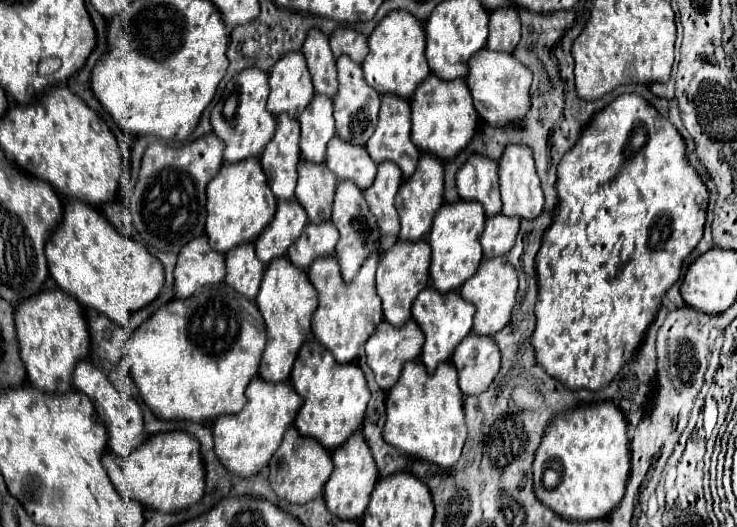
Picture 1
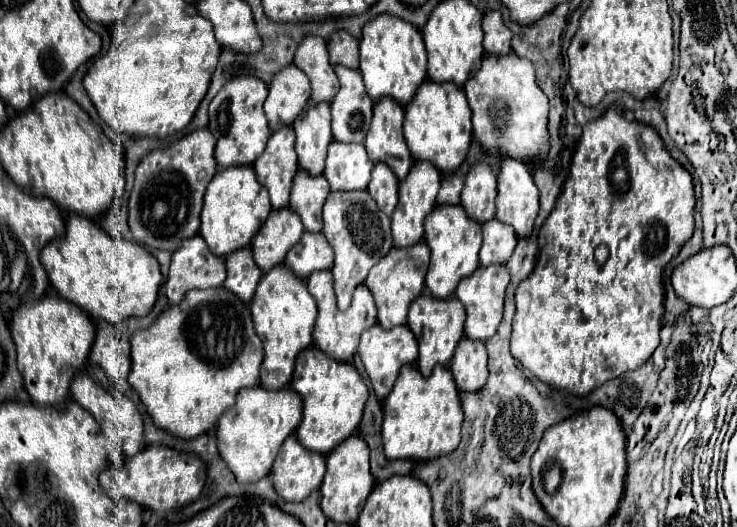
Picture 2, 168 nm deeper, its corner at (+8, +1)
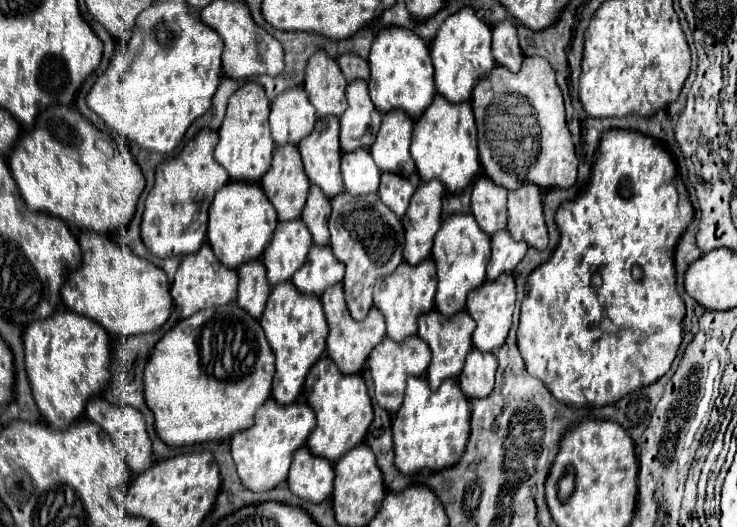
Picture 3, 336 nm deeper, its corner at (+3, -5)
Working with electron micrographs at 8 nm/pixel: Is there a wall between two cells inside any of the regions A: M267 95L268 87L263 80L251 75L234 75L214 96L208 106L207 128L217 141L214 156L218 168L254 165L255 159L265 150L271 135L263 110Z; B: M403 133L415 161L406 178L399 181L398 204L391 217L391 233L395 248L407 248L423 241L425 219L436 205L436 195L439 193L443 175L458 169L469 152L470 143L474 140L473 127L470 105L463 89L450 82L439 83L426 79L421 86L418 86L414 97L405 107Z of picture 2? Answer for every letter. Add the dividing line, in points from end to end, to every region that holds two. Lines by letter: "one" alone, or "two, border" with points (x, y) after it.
A: one
B: two, border (415, 161), (431, 161), (443, 174)

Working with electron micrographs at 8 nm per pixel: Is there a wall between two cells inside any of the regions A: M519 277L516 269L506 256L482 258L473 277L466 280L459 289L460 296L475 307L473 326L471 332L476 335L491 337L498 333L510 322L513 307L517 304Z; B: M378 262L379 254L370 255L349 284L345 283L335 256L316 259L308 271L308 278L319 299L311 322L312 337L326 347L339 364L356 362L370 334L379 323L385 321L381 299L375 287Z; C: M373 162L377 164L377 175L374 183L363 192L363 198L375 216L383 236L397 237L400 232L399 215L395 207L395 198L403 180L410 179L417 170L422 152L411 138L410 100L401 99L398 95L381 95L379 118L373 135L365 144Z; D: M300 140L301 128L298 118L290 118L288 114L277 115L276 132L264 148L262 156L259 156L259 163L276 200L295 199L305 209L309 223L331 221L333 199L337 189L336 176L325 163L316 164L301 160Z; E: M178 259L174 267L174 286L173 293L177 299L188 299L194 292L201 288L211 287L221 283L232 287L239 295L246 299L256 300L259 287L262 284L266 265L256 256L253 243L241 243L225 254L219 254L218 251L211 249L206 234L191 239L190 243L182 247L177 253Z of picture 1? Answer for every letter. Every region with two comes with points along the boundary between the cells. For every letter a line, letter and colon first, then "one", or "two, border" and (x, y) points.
A: one
B: one
C: two, border (377, 164), (383, 161), (392, 161), (401, 171), (403, 179)
D: two, border (301, 160), (296, 167), (295, 198)
E: two, border (225, 254), (225, 268), (224, 282)

